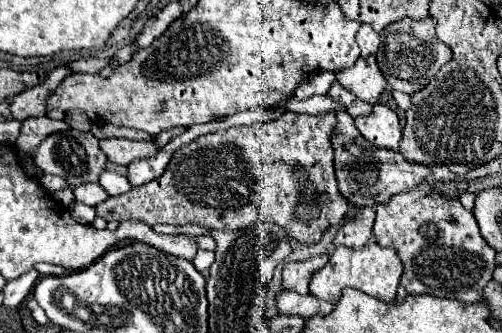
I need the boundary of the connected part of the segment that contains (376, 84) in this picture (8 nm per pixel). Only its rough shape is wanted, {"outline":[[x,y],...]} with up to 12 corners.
{"outline":[[375,55],[359,57],[335,79],[357,99],[375,105],[387,83]]}

